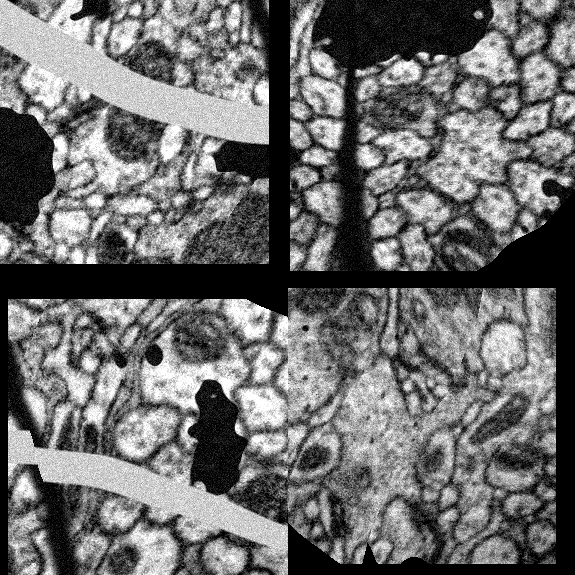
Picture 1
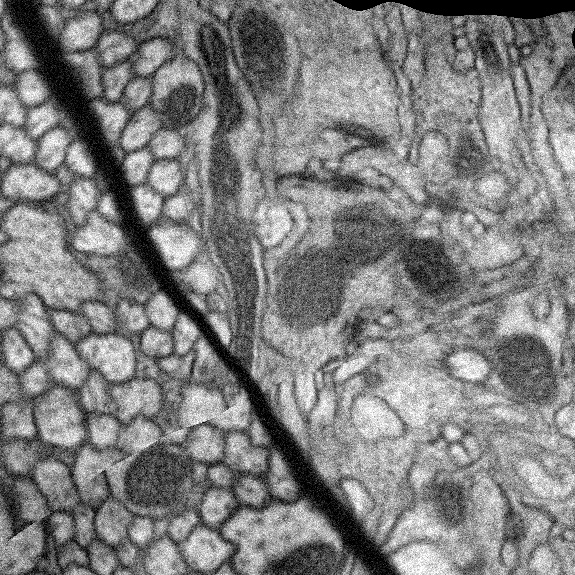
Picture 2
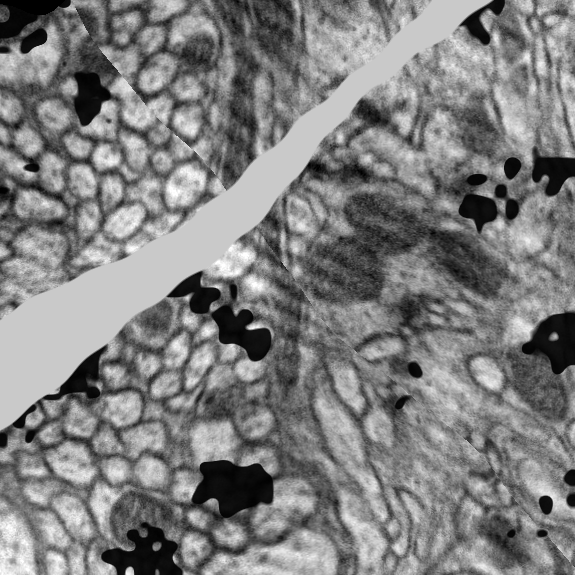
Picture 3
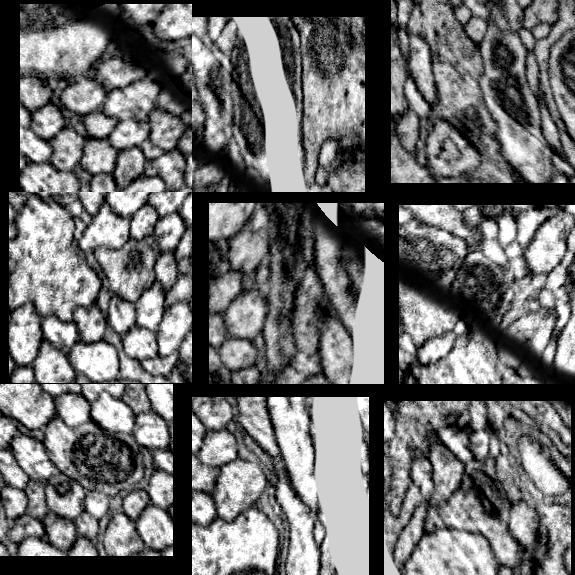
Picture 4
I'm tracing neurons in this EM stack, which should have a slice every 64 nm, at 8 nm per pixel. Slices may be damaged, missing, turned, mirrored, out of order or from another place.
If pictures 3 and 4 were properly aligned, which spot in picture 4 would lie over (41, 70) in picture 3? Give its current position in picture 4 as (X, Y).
(76, 57)

